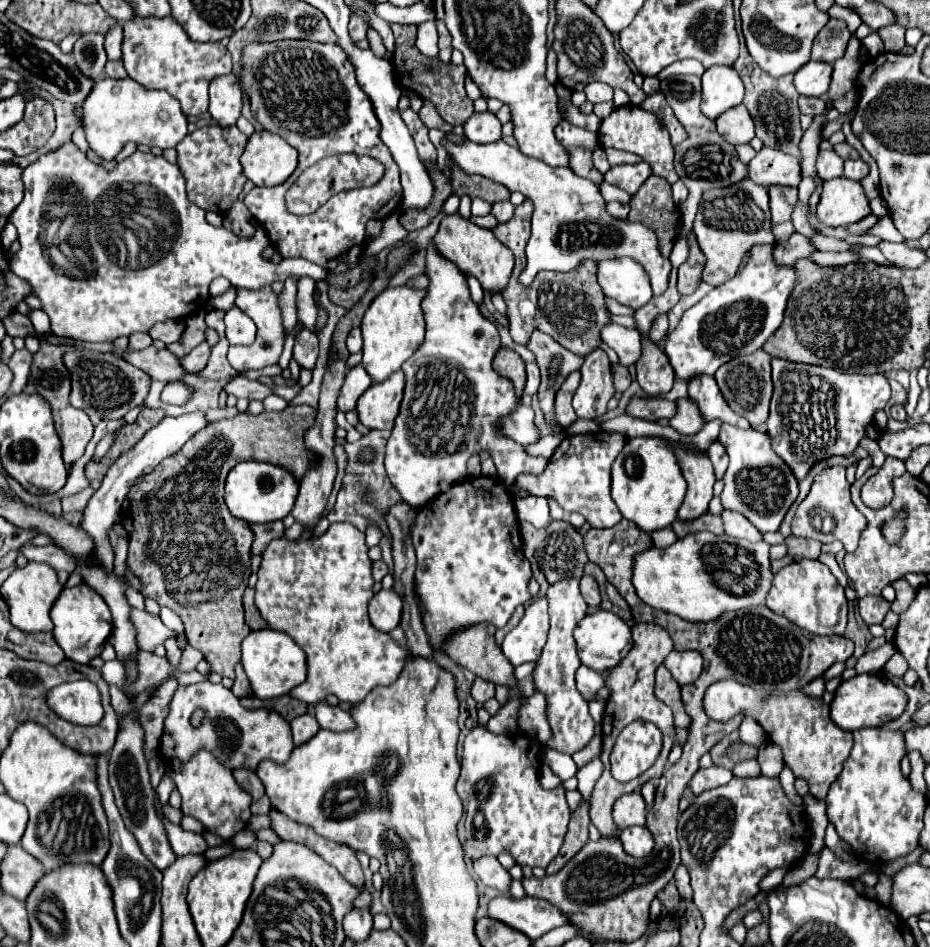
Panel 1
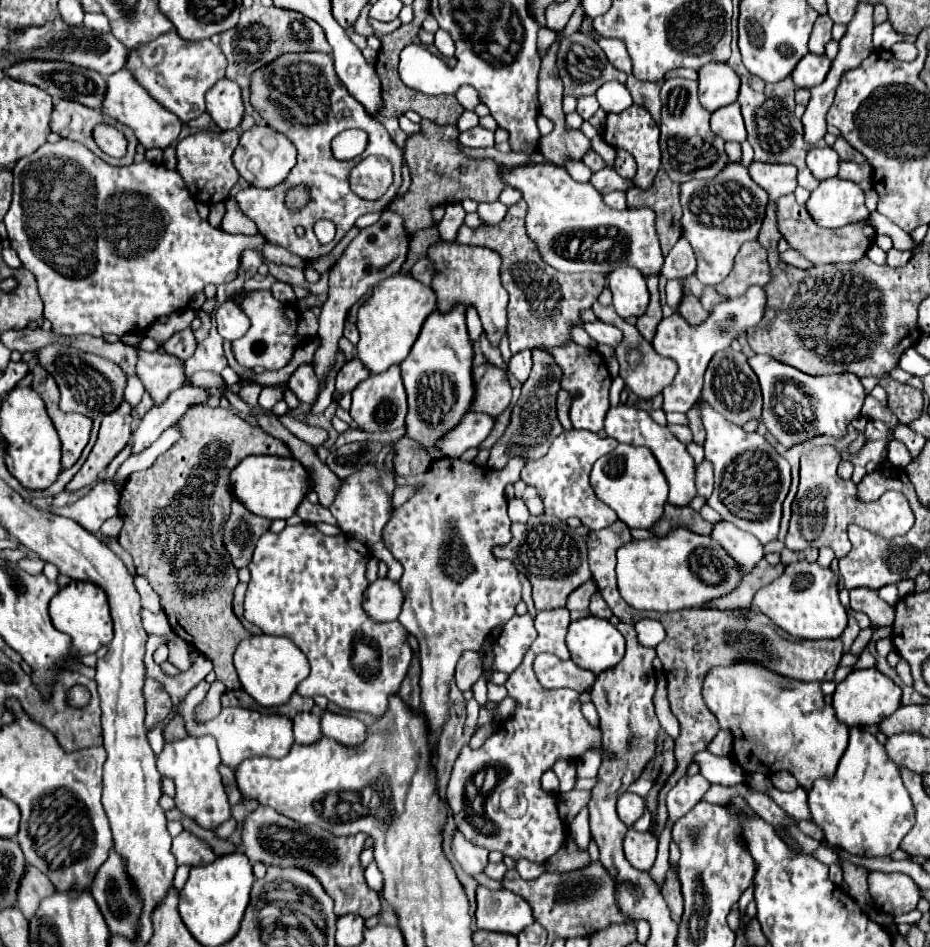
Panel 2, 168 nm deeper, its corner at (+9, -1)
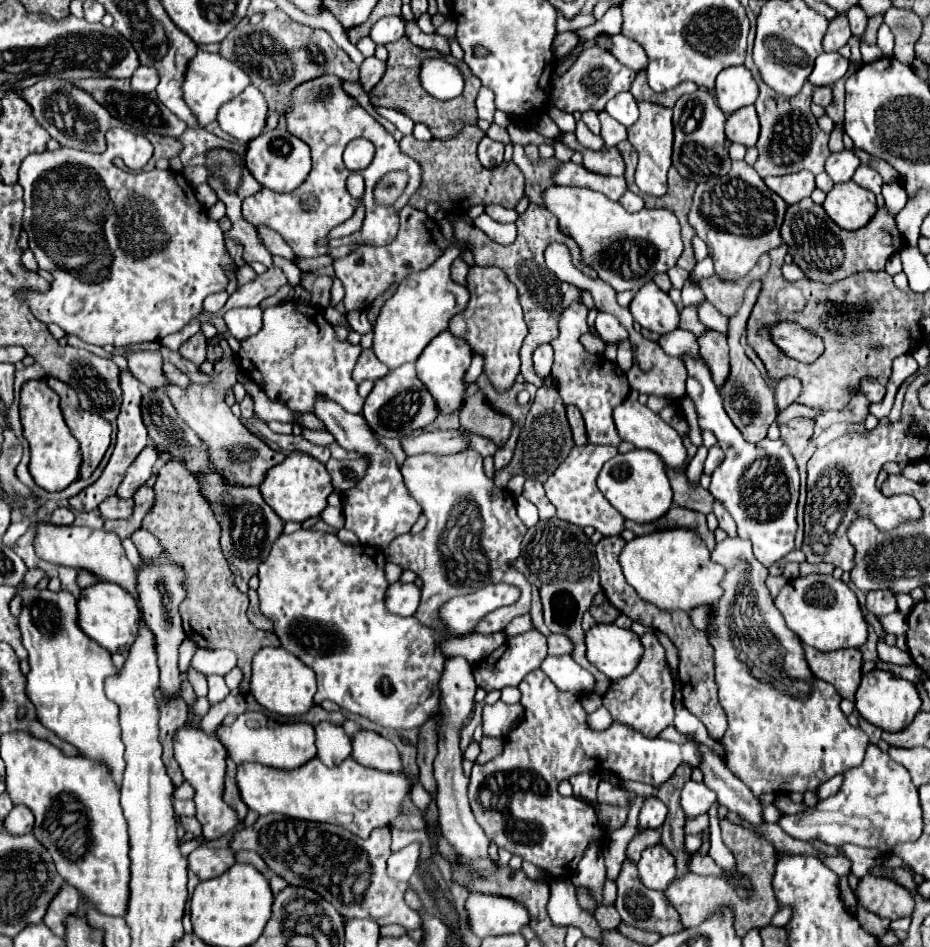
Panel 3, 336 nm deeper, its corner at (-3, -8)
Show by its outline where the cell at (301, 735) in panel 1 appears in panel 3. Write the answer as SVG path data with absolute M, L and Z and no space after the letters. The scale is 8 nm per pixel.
M320 722L314 726L314 730L316 730L316 748L318 748L316 756L326 766L336 766L350 756L352 752L350 738L342 730L342 726L332 722Z

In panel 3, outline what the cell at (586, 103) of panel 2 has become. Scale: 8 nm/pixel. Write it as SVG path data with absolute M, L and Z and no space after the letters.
M588 110L582 114L582 122L594 132L594 134L600 134L600 120L598 120L598 112L596 110Z

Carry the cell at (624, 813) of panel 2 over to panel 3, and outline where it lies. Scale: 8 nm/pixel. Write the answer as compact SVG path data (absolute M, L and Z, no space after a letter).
M650 796L640 810L640 828L660 828L666 820L666 814L668 808L664 808L656 796Z

